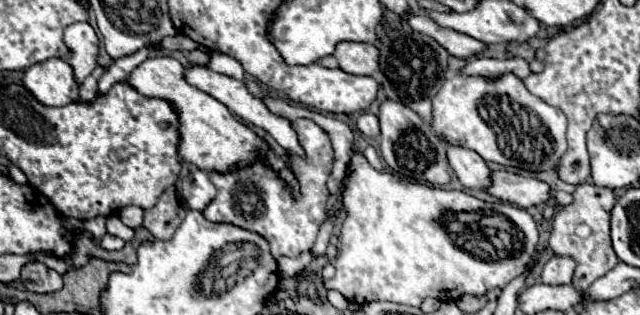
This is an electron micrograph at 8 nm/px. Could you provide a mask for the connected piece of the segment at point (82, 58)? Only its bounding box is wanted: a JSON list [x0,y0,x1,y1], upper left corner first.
[64,22,98,82]

